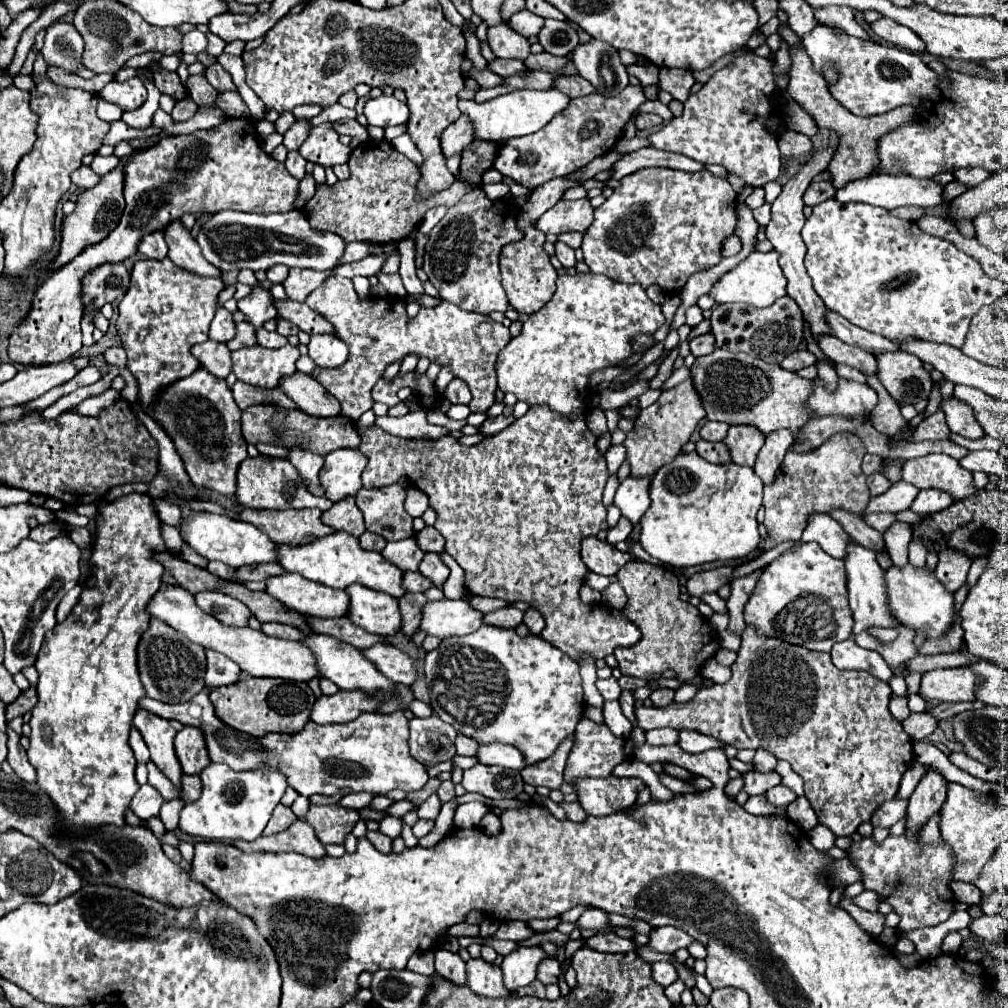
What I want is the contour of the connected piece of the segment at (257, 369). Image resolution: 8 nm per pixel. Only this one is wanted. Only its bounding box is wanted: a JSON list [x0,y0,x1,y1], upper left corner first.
[232,345,300,389]

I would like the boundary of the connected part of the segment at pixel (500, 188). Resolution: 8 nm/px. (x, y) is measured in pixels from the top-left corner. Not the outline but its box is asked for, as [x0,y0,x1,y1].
[483,183,511,201]

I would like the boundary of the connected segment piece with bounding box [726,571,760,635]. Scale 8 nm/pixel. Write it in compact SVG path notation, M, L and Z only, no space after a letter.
M754 571L752 575L742 577L742 579L736 579L736 581L730 583L730 587L732 587L732 595L730 595L730 599L726 601L726 605L728 605L728 613L730 613L730 619L732 619L732 623L730 623L730 631L734 631L734 633L738 633L738 635L742 633L742 627L744 627L742 609L744 609L748 597L752 595L758 577L760 577L760 571Z

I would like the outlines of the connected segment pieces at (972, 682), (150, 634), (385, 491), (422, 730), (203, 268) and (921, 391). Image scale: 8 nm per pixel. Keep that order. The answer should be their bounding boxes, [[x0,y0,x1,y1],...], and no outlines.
[[920,667,982,703],[138,617,206,703],[356,483,414,541],[410,715,456,765],[164,219,222,277],[876,351,930,405]]

